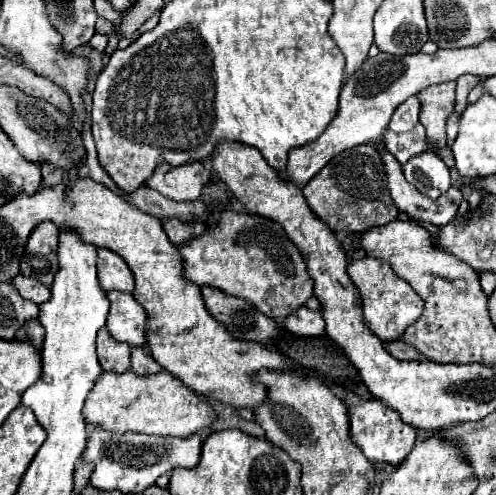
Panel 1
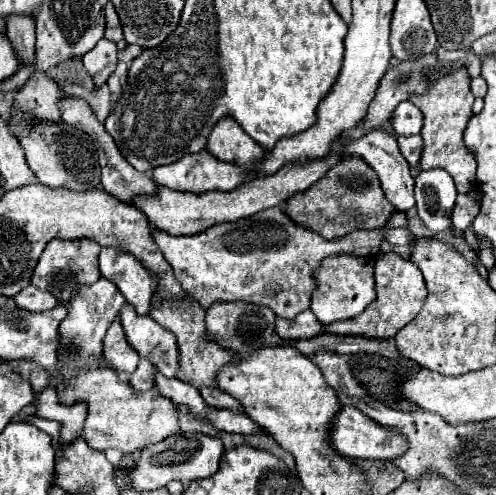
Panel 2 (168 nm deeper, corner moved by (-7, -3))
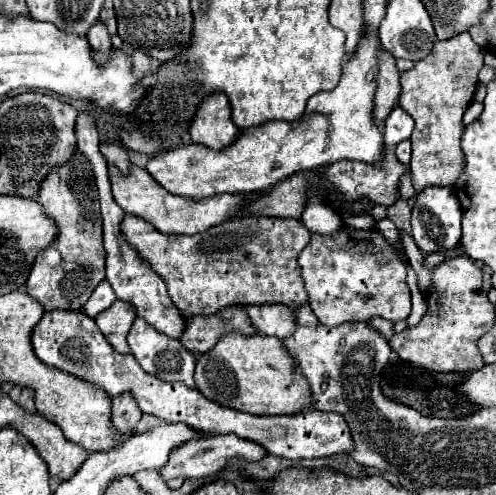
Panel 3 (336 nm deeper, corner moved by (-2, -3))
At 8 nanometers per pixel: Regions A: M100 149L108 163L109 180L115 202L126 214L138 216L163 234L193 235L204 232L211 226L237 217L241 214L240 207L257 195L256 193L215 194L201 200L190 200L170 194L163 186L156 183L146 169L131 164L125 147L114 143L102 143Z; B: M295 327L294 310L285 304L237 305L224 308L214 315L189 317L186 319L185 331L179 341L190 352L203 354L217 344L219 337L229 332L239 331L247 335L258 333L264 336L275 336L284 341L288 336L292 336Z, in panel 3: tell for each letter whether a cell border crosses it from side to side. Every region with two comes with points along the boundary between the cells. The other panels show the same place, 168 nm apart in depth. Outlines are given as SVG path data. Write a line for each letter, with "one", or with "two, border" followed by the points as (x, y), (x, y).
A: two, border (130, 163), (125, 172), (111, 163), (108, 164)
B: two, border (242, 305), (241, 307), (246, 312), (250, 325), (256, 332)

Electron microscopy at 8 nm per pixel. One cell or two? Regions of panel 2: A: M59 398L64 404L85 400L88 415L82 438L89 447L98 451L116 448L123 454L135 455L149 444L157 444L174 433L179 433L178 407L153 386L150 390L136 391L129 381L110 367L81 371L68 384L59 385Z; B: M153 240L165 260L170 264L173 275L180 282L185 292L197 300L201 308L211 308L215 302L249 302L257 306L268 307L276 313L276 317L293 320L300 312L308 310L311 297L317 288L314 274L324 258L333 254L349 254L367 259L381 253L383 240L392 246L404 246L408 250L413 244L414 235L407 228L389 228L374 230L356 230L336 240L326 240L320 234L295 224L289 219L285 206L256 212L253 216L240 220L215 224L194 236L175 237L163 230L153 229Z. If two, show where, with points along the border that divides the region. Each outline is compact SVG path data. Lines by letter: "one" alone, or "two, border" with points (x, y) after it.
A: one
B: one

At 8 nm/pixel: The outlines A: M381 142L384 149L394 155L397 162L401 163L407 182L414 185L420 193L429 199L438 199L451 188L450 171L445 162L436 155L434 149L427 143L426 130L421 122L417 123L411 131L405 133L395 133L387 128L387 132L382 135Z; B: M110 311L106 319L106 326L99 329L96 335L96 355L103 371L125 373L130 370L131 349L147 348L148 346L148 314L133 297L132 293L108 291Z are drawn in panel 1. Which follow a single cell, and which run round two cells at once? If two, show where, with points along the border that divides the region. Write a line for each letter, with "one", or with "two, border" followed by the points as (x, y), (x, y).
A: two, border (433, 152), (429, 149), (413, 155), (402, 166)
B: two, border (106, 325), (108, 332), (117, 340), (128, 343), (132, 347)

